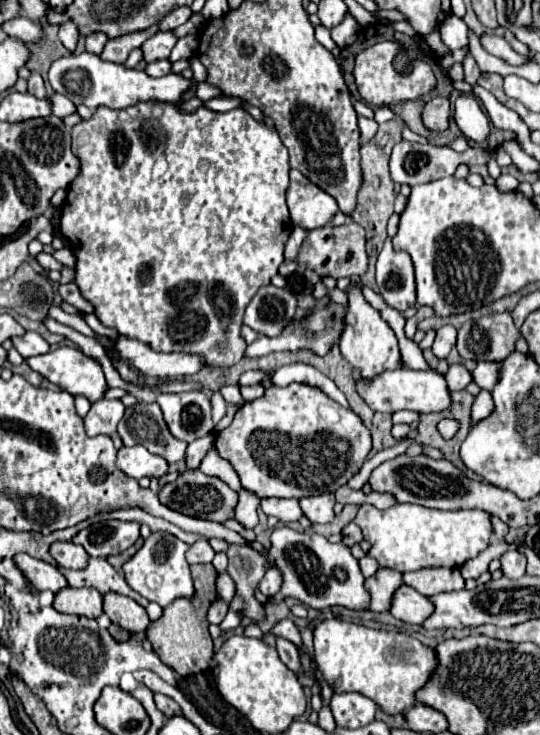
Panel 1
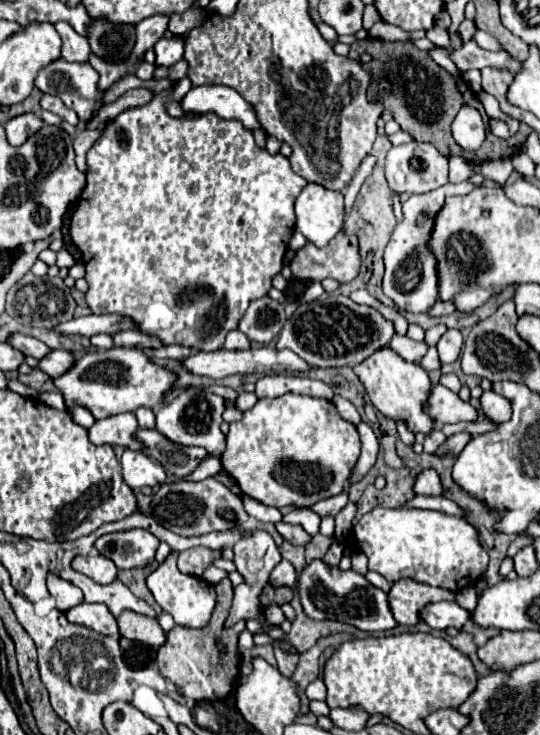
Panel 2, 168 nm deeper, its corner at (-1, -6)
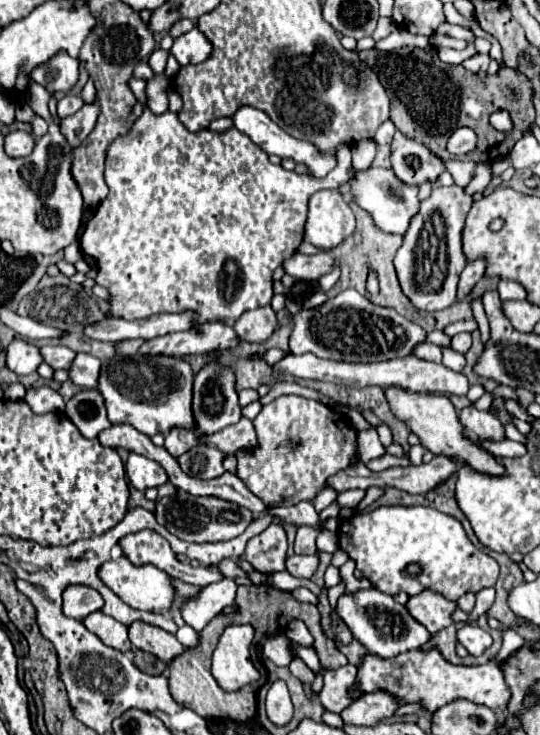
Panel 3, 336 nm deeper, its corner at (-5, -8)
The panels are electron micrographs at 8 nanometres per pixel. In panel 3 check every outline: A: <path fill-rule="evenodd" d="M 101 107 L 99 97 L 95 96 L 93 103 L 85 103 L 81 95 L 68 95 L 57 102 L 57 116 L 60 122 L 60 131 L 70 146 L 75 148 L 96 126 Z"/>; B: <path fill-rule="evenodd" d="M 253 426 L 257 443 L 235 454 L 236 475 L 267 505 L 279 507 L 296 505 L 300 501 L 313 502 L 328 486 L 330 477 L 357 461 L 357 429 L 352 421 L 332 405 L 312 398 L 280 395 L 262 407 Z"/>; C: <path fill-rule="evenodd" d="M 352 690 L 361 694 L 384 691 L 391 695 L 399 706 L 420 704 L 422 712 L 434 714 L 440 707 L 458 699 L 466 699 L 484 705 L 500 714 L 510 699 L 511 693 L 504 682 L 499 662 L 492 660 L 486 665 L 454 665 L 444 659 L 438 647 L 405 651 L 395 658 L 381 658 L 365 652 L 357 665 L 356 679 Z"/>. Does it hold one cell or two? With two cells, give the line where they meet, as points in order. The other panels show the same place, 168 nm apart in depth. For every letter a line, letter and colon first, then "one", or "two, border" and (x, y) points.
A: two, border (84, 102), (74, 114), (60, 119)
B: one
C: one

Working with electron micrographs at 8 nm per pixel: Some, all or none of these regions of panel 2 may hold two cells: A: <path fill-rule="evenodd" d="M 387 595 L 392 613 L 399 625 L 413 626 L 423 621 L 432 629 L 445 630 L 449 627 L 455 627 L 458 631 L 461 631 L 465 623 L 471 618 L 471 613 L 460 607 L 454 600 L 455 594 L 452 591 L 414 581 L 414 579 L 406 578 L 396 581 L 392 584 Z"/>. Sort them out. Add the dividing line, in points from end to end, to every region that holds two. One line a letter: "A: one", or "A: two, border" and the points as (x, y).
A: two, border (454, 600), (440, 600), (429, 603), (422, 610), (423, 620)

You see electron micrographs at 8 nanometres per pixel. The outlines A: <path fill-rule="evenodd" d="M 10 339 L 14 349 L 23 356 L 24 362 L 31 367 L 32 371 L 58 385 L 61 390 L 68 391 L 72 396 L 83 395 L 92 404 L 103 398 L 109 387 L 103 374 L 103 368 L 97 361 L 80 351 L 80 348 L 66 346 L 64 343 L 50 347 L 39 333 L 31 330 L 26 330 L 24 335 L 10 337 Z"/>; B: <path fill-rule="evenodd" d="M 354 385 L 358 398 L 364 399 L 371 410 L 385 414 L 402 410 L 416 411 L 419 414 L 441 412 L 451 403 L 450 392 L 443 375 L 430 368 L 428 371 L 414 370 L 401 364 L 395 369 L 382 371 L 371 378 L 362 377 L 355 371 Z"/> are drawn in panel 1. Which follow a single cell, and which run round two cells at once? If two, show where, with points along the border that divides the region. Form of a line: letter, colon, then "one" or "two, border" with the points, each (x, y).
A: two, border (51, 347), (42, 353), (32, 354), (24, 358)
B: one

